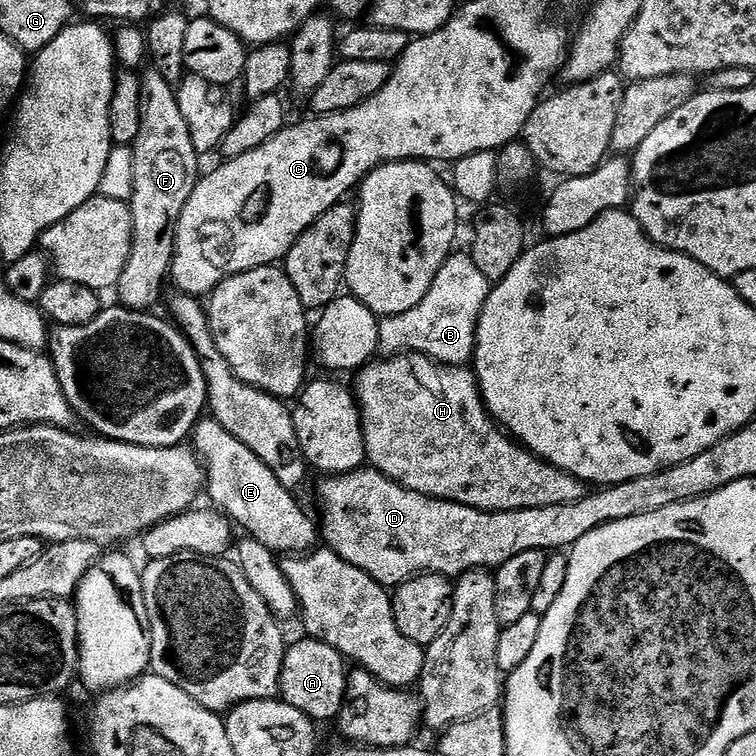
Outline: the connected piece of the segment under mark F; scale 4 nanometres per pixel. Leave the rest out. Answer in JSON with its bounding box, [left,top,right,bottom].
[118,67,202,312]

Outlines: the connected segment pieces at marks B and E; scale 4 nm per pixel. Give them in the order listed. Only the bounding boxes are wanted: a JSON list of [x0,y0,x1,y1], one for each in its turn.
[[380,251,490,366],[194,418,318,554]]

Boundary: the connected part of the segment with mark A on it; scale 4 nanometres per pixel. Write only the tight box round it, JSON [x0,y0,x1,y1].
[280,638,349,722]

